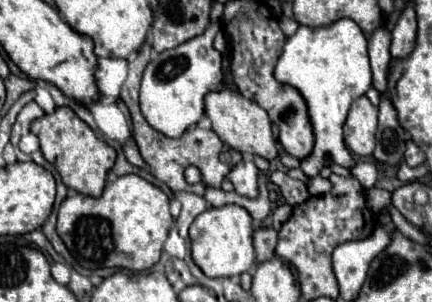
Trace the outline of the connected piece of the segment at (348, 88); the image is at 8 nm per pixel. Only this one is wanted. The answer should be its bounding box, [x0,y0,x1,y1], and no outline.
[274,18,372,178]

